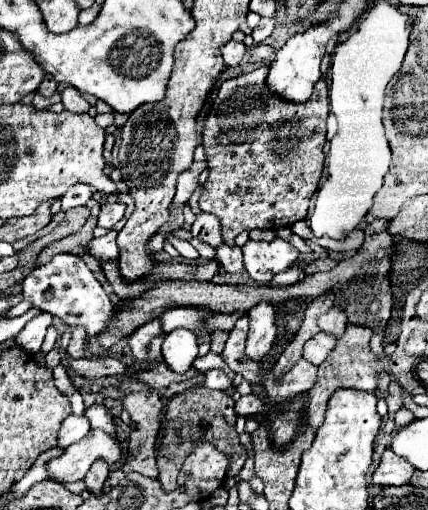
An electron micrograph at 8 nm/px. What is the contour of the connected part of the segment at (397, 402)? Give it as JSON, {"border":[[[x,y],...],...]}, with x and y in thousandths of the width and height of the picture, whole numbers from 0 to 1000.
{"border":[[[911,733],[911,753],[909,753],[909,775],[900,782],[907,794],[907,818],[911,822],[921,822],[921,812],[942,796],[942,778],[935,773],[935,759],[925,753],[925,745],[921,745],[921,737]]]}

